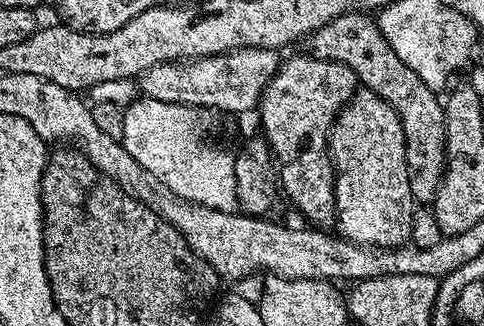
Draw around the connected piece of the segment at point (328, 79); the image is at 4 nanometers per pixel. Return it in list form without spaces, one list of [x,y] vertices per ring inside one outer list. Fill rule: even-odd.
[[[305,53],[306,55],[294,55],[290,60],[283,62],[278,68],[278,72],[270,78],[270,84],[264,89],[262,94],[262,102],[260,104],[260,112],[262,111],[262,130],[261,134],[264,136],[266,142],[269,144],[269,148],[272,152],[273,158],[276,160],[276,175],[280,180],[282,178],[282,185],[280,181],[280,187],[286,190],[288,198],[294,202],[294,207],[303,215],[307,224],[313,225],[318,229],[330,229],[335,226],[336,212],[334,209],[334,165],[330,161],[330,148],[328,146],[330,142],[330,130],[334,128],[334,118],[342,112],[342,108],[350,102],[351,97],[355,91],[359,90],[360,84],[356,73],[352,73],[352,69],[348,69],[348,65],[343,63],[337,63],[331,59],[317,59],[312,53]]]

